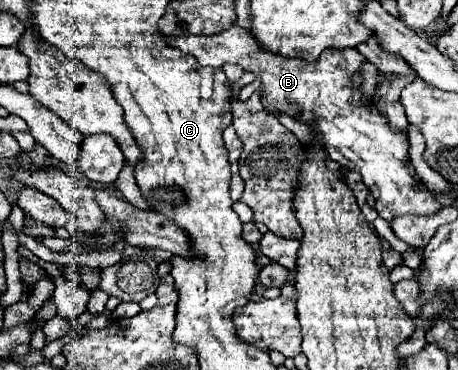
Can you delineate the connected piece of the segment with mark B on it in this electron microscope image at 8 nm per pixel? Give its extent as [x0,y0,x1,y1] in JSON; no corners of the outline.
[178,25,442,223]

